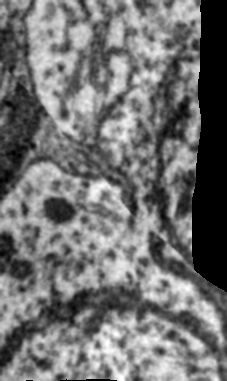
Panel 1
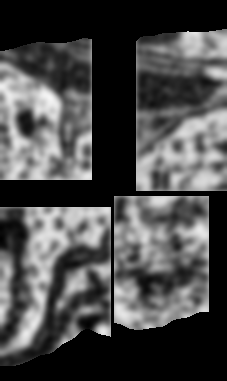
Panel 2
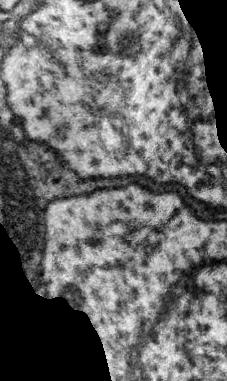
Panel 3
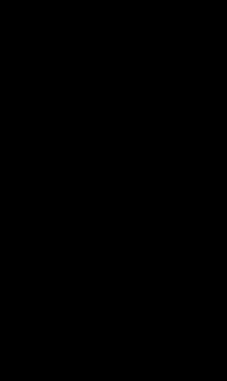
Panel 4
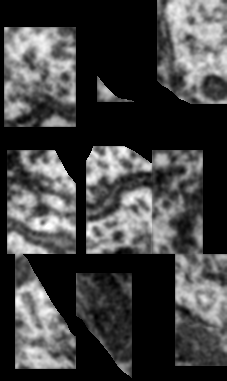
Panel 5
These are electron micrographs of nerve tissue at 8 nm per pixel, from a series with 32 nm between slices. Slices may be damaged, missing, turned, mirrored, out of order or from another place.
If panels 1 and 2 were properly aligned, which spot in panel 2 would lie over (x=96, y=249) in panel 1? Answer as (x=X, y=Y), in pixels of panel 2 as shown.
(x=37, y=170)

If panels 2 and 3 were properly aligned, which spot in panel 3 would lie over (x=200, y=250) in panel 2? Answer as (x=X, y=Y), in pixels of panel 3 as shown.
(x=156, y=86)

